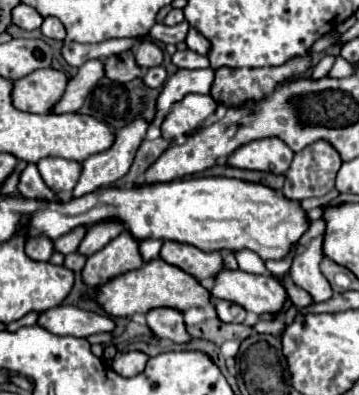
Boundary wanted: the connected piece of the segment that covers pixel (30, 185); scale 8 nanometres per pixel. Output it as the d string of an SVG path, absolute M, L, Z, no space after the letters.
M28 163L28 167L24 169L20 183L18 183L18 191L24 197L32 197L32 199L40 199L40 201L60 201L60 197L54 195L54 191L44 185L36 165L32 165L32 163Z

